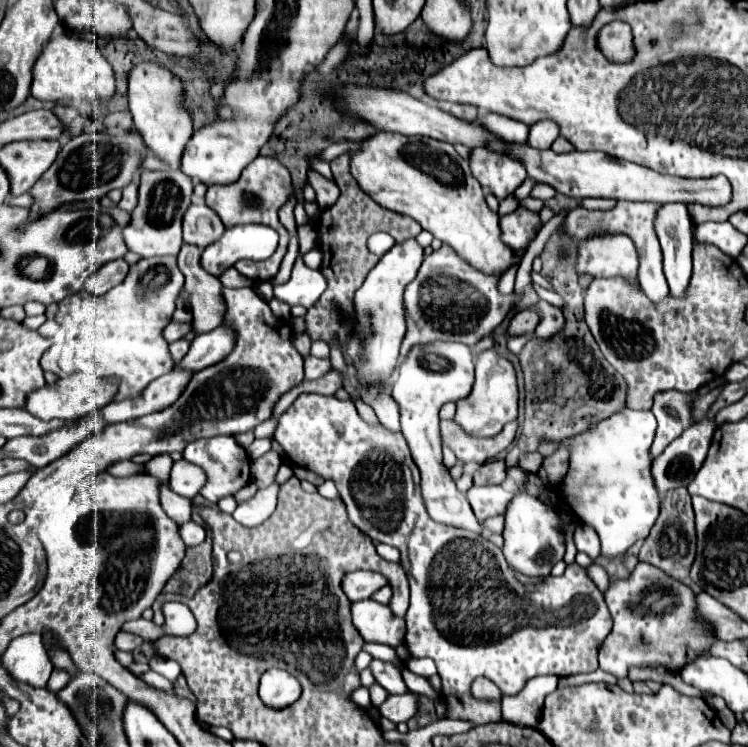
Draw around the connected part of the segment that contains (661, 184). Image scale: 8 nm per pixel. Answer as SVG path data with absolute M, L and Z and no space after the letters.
M512 146L510 150L516 158L524 160L528 176L552 186L556 192L572 198L612 198L612 200L636 200L636 202L684 202L702 206L726 206L732 200L732 188L726 176L718 174L712 178L678 178L664 176L644 166L612 158L604 152L568 152L554 154L552 150L536 150L530 146Z

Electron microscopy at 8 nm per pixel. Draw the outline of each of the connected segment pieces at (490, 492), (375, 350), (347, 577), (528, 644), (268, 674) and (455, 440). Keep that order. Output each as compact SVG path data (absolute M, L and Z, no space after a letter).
M472 486L468 490L468 502L480 524L490 516L504 514L510 500L512 492L502 486Z
M414 238L394 244L370 270L366 282L354 294L356 322L346 340L346 356L352 362L358 384L366 386L368 394L382 394L390 390L390 380L396 370L402 338L406 334L404 290L422 264L422 248Z
M348 572L342 578L342 590L350 602L370 598L372 592L376 592L384 584L386 580L376 572Z
M300 394L294 404L280 416L278 420L278 426L276 426L276 432L274 432L274 438L278 440L278 444L284 448L288 460L296 466L302 466L306 470L312 470L316 472L318 476L322 476L324 480L332 480L338 488L338 494L340 498L344 500L346 504L346 512L348 512L348 518L350 522L360 528L364 534L368 534L372 540L376 542L386 542L386 544L392 544L400 550L402 554L402 518L404 518L404 524L410 526L408 530L404 530L404 534L408 534L408 542L406 542L406 552L408 552L408 560L410 560L410 566L408 566L408 580L410 580L410 598L418 598L410 604L408 608L408 614L406 614L406 646L408 646L408 652L412 658L432 658L436 662L436 668L438 668L438 674L442 678L442 692L440 698L446 700L448 704L448 718L468 718L468 720L474 720L476 724L488 724L488 722L496 722L500 720L500 702L486 702L486 700L476 700L472 698L468 692L470 692L470 684L476 676L488 676L500 690L502 694L518 694L524 684L534 678L534 676L540 676L540 674L554 674L554 676L570 676L570 674L580 674L580 672L594 672L598 668L598 644L606 638L606 634L612 630L612 618L610 618L610 612L608 612L608 606L604 602L604 594L596 588L596 584L586 576L586 570L578 564L570 564L566 568L566 572L558 578L554 576L543 577L541 582L534 583L529 586L522 584L516 576L514 576L514 570L508 566L508 562L504 560L504 554L502 550L492 544L490 540L482 538L480 534L472 534L468 530L462 530L462 528L454 528L454 526L446 526L446 524L440 524L440 522L434 522L424 506L424 498L420 494L420 472L418 472L418 466L414 464L412 456L410 456L410 450L408 450L408 444L404 440L402 434L392 434L388 432L384 426L368 426L362 418L350 400L340 400L333 396L324 396L324 394Z
M270 668L262 674L258 694L266 706L284 708L300 698L300 684L286 670Z
M452 420L440 422L442 442L454 450L454 454L460 462L486 462L488 458L500 454L516 434L516 422L510 422L504 426L504 430L494 438L474 438L464 434Z

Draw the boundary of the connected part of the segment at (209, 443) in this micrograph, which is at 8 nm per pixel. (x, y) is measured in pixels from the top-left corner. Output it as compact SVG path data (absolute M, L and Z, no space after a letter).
M234 436L198 438L196 442L190 442L184 448L182 456L206 472L206 484L202 486L200 494L212 504L216 504L222 496L236 494L242 486L246 486L250 482L250 458L248 458L246 450L234 440Z

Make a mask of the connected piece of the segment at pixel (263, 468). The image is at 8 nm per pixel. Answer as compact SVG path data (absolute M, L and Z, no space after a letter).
M270 450L264 456L252 460L252 478L258 484L258 488L264 488L274 482L274 476L282 464L282 458L278 452Z

